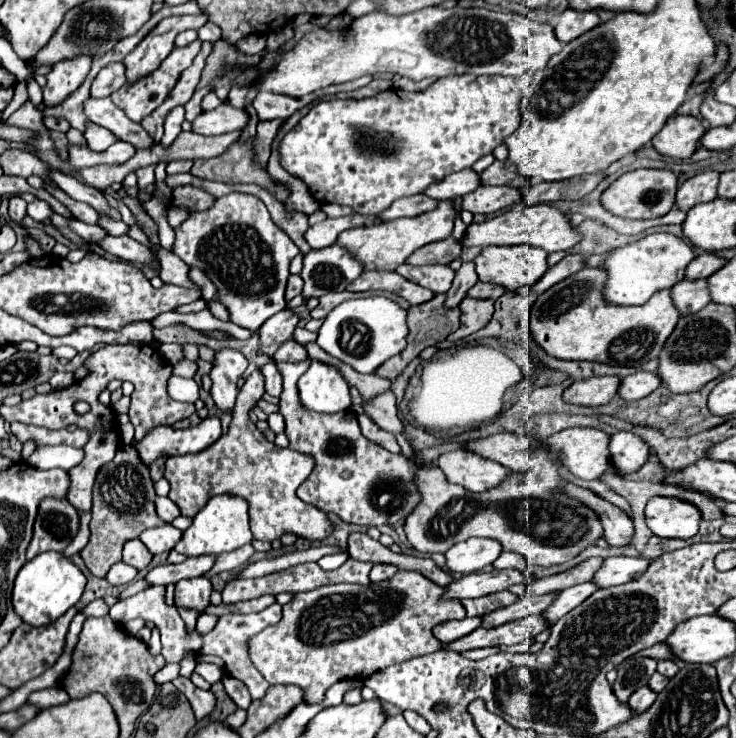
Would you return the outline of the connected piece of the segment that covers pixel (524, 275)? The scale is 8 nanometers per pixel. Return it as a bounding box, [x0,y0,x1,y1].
[474,246,548,290]

